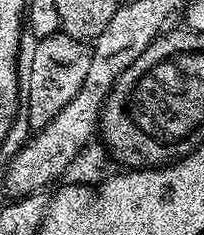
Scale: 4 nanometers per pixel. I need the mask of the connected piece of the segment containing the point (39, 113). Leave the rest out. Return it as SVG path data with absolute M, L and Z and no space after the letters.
M64 33L49 35L33 45L35 47L30 55L30 72L27 75L25 72L24 75L24 95L26 91L26 111L30 114L31 128L41 129L47 127L62 112L64 105L68 105L68 101L72 101L76 93L80 93L92 65L92 47L89 42L73 39Z

